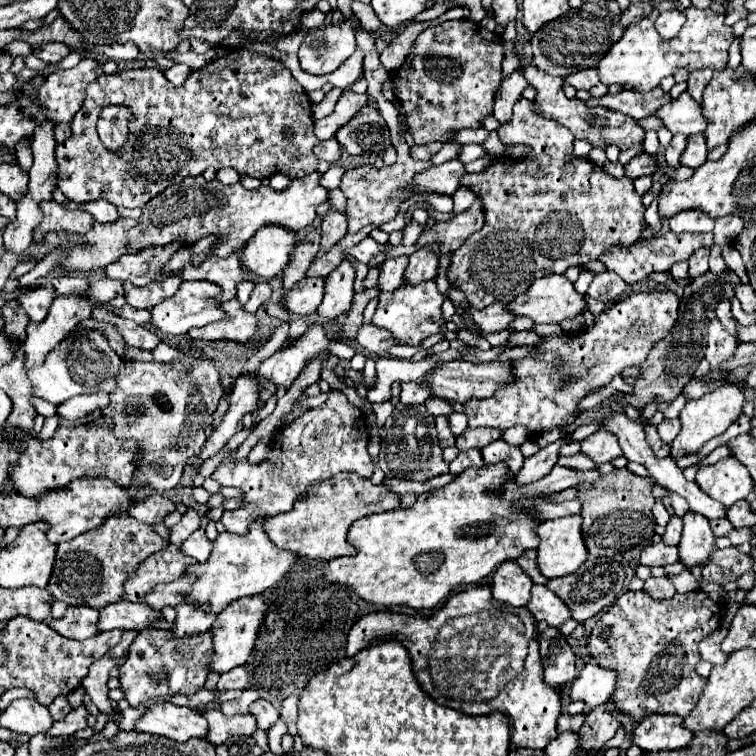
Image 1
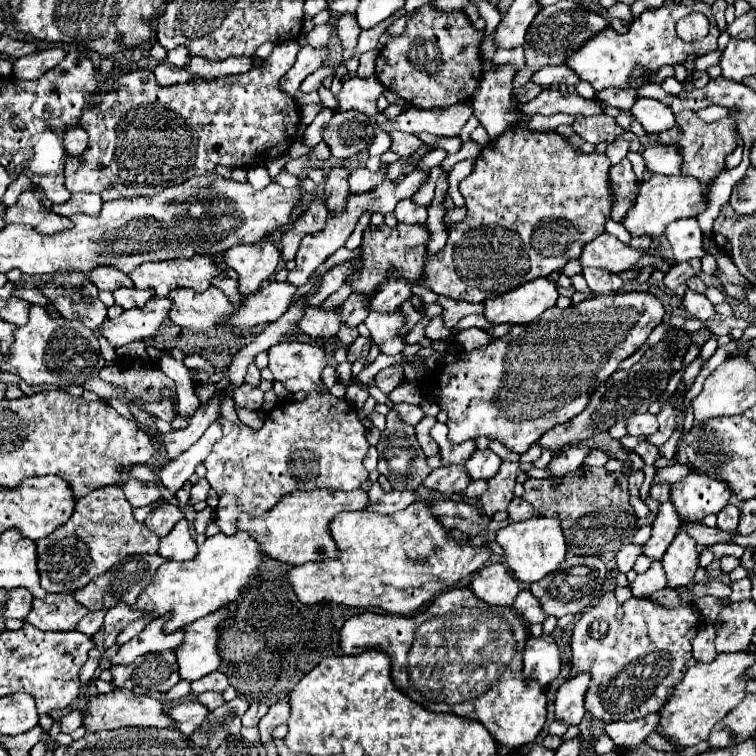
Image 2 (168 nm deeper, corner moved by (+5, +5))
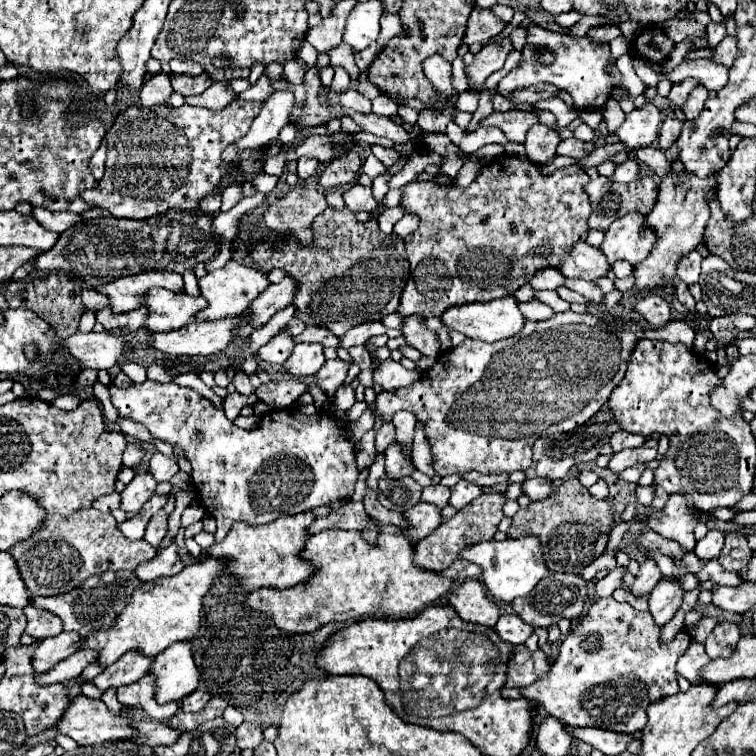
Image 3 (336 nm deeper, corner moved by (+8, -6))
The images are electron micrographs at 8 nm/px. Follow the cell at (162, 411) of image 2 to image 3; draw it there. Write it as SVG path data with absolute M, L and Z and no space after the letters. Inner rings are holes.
M144 381L140 385L130 385L128 389L108 387L112 405L120 415L126 415L138 423L144 423L154 439L176 443L184 449L184 457L192 463L192 485L198 491L198 505L204 505L210 515L218 523L216 541L224 539L234 521L244 521L250 525L272 523L284 515L298 515L312 511L316 507L328 505L336 499L350 499L354 493L354 483L358 479L356 455L354 447L346 437L346 429L342 429L334 415L328 411L320 411L314 415L302 415L300 411L291 409L272 410L264 414L256 429L246 431L232 425L226 419L222 407L216 407L212 401L204 399L200 393L188 387L180 387L172 383L156 383Z

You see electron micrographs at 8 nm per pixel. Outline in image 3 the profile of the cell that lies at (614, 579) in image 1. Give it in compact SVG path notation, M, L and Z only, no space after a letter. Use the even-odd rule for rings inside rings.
M550 573L536 585L536 591L532 591L532 595L514 599L512 609L520 619L524 619L524 623L528 623L532 627L550 627L550 625L558 623L562 617L566 617L570 621L578 619L578 615L584 611L586 603L588 603L586 581L582 581L578 575L570 575L570 573Z

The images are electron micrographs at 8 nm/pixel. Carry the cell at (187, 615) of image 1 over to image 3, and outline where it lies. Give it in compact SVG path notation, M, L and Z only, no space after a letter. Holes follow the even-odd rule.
M130 651L124 655L124 659L118 659L112 663L112 667L106 667L98 677L94 677L94 685L106 693L112 687L122 687L138 681L146 675L152 659L144 659L142 655L136 655L136 651Z

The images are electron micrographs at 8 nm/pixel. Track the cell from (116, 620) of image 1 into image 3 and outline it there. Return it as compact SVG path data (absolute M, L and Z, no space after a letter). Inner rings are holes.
M62 631L62 635L42 639L32 655L32 667L34 667L36 675L50 671L56 663L60 663L62 659L72 655L74 653L72 643L76 643L76 639L80 639L80 637L66 633L66 631Z

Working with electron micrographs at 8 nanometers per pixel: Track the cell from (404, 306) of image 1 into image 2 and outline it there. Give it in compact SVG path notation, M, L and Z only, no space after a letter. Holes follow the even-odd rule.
M401 308L393 312L371 312L365 320L365 326L371 332L373 342L381 348L385 354L399 354L407 342L405 334L399 334L401 326L405 324L405 314Z

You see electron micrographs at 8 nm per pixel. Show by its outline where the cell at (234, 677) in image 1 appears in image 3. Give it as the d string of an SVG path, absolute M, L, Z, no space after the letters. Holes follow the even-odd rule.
M194 691L190 693L184 701L182 701L182 711L200 711L206 703L208 703L210 695L208 693L202 693L202 691Z

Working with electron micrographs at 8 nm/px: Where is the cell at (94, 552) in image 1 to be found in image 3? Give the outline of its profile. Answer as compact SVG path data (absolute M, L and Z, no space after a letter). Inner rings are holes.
M90 507L80 509L70 517L46 515L42 527L26 541L14 545L10 555L16 561L22 581L32 595L62 595L78 587L90 575L102 571L133 571L136 565L152 559L156 551L144 539L124 539L124 535L116 531L116 519L110 513L102 513Z

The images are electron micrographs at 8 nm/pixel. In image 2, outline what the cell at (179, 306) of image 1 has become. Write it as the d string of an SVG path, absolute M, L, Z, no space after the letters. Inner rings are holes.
M151 298L143 308L125 310L119 318L101 324L101 334L109 340L113 348L129 344L133 340L145 340L155 334L155 330L169 318L171 300Z

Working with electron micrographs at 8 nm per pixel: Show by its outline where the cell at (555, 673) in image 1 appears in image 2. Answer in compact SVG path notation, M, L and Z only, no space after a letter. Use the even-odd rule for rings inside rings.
M529 636L523 654L523 674L527 680L537 680L545 688L559 676L561 666L561 652L551 636Z

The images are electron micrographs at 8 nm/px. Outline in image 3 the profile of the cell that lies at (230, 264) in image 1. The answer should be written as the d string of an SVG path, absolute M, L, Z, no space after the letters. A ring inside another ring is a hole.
M144 271L92 289L110 299L112 313L128 313L140 307L140 295L144 295L144 291L148 291L150 287L162 287L172 293L184 293L182 275L172 271Z

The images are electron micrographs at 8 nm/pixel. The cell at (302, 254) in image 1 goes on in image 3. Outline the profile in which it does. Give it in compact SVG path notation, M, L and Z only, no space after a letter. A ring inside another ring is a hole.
M298 183L282 199L274 201L266 213L266 227L280 233L294 233L302 245L312 243L312 219L326 209L324 191L312 185Z

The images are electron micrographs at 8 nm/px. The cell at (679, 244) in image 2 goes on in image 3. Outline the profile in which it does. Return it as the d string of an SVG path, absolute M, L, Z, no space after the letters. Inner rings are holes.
M692 251L692 255L684 257L684 263L680 263L680 279L684 279L684 283L694 285L700 277L700 253Z

